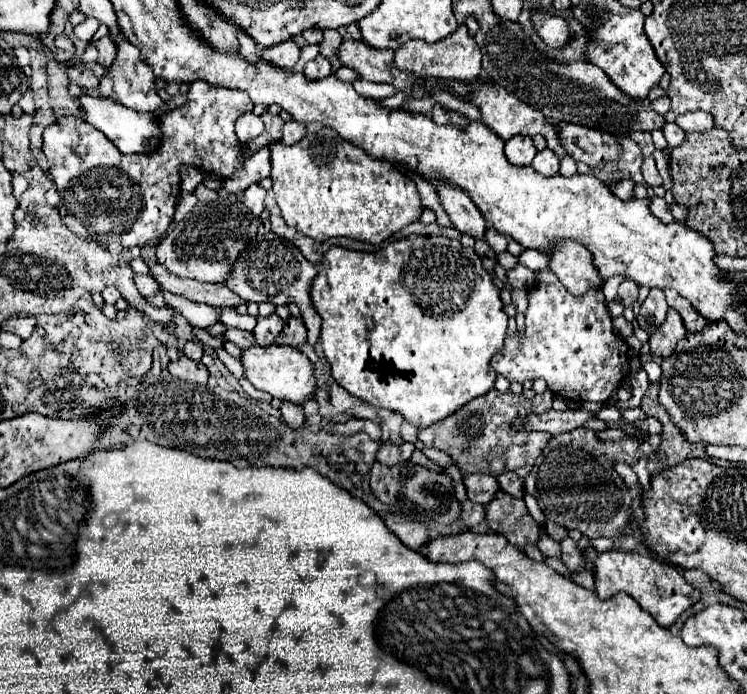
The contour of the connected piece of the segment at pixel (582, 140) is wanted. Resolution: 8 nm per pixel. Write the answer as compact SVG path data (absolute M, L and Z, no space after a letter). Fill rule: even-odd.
M558 123L558 139L570 157L586 165L600 165L614 161L620 153L618 141L606 133L592 127L576 123Z

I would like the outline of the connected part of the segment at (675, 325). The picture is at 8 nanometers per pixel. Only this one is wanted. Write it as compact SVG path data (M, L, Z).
M670 309L666 323L662 323L662 327L658 327L658 331L650 335L650 355L658 359L670 357L674 353L676 343L684 339L684 335L686 335L686 329L680 315L674 309Z

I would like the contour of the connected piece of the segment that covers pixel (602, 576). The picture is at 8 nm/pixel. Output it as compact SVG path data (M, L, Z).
M606 551L596 559L596 593L602 599L610 599L618 593L628 593L634 597L642 609L646 609L662 627L672 627L676 619L702 599L702 593L688 585L682 577L682 569L656 561L652 557L642 557L628 551Z

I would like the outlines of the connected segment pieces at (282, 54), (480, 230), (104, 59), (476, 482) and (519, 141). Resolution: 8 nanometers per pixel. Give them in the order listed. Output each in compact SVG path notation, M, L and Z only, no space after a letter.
M286 39L274 47L266 47L262 51L262 59L270 59L270 63L274 63L276 67L292 69L300 59L300 47L294 39Z
M438 187L440 201L452 221L452 225L466 235L472 235L474 239L484 239L486 235L486 219L482 217L480 209L472 203L472 199L462 191L454 187Z
M106 35L106 37L102 37L100 41L96 41L94 43L96 47L98 47L98 63L102 65L102 67L110 67L110 63L114 63L114 57L116 57L116 53L118 53L118 47L116 47L116 41L112 39L112 35Z
M466 475L464 485L468 489L468 499L474 503L490 503L494 495L500 491L498 479L492 475Z
M512 137L506 141L506 157L512 165L530 165L536 155L536 147L530 137Z

